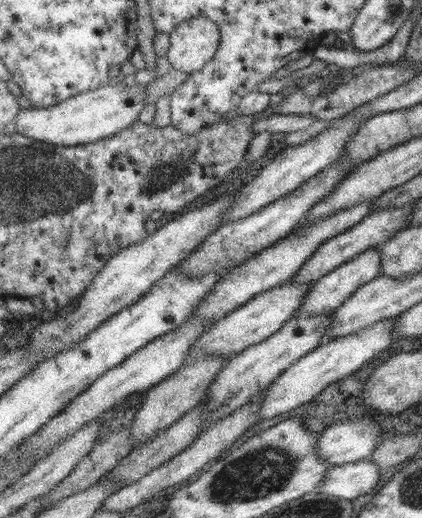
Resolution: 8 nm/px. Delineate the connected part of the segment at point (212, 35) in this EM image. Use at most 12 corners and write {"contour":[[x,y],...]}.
{"contour":[[186,20],[172,34],[174,68],[198,73],[222,43],[219,24]]}

